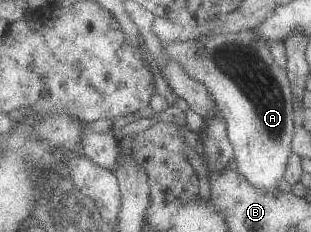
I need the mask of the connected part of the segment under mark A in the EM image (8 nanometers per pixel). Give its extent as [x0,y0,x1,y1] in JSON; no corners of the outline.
[165,30,294,192]

